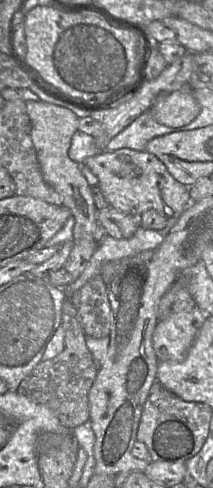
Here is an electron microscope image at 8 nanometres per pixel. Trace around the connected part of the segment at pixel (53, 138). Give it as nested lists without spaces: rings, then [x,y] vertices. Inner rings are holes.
[[[26,101],[26,111],[31,120],[31,138],[36,150],[37,159],[44,181],[56,191],[63,200],[63,206],[70,209],[74,217],[73,240],[94,240],[96,229],[97,208],[91,194],[91,186],[81,172],[81,165],[72,161],[68,155],[72,136],[78,130],[78,116],[69,109],[62,108],[43,101]]]

